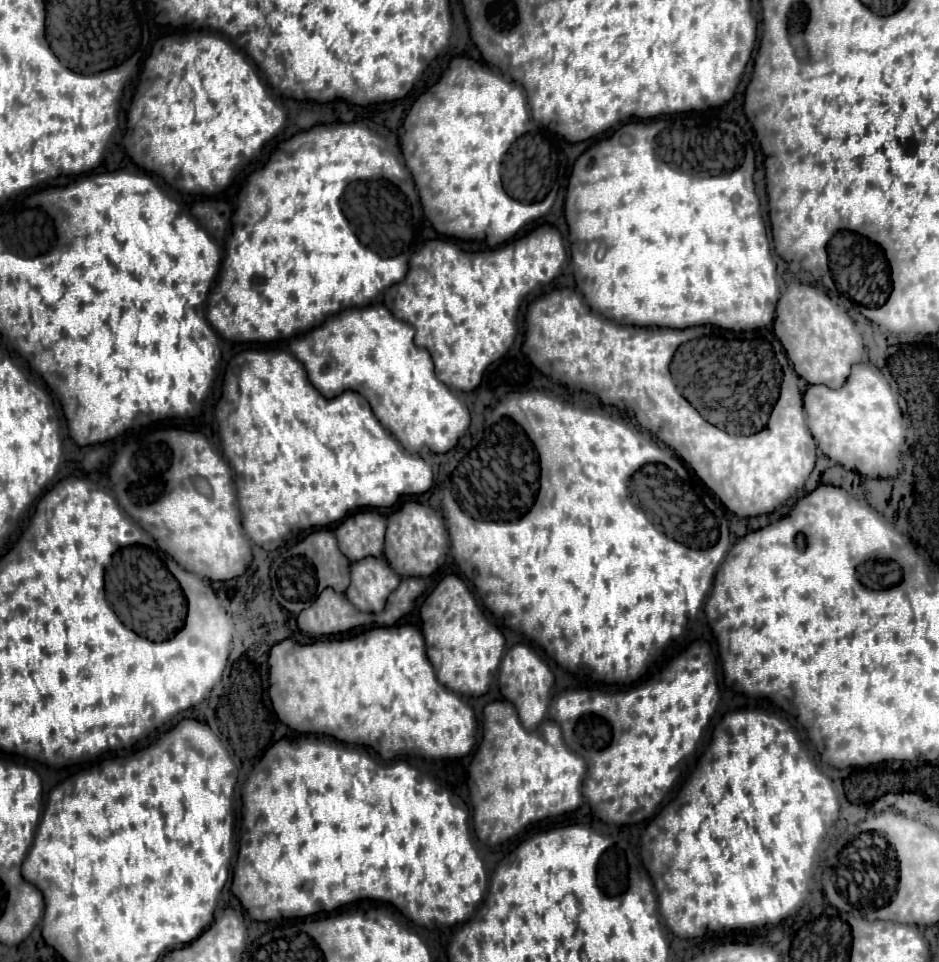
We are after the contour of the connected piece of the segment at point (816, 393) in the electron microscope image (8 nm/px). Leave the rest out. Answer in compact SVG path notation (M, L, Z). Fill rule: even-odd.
M859 364L853 368L849 380L839 390L825 388L821 384L809 386L803 402L809 430L827 458L839 462L847 470L859 472L865 478L889 480L903 472L903 412L889 382L873 364Z

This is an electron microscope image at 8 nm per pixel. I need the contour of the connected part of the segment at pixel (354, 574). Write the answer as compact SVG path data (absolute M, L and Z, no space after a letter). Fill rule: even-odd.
M365 558L365 560L351 564L351 584L349 584L345 596L357 610L379 614L385 608L389 594L399 586L399 582L401 582L401 578L389 568L385 558Z

